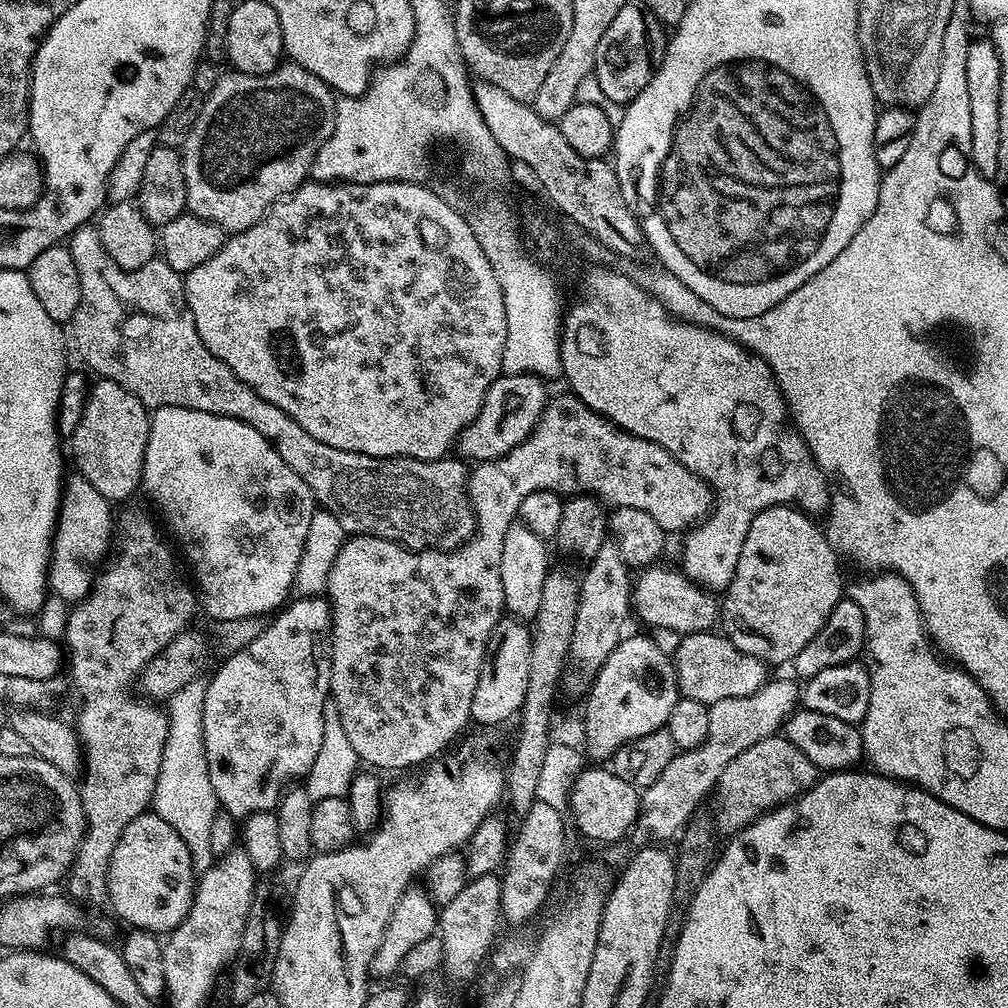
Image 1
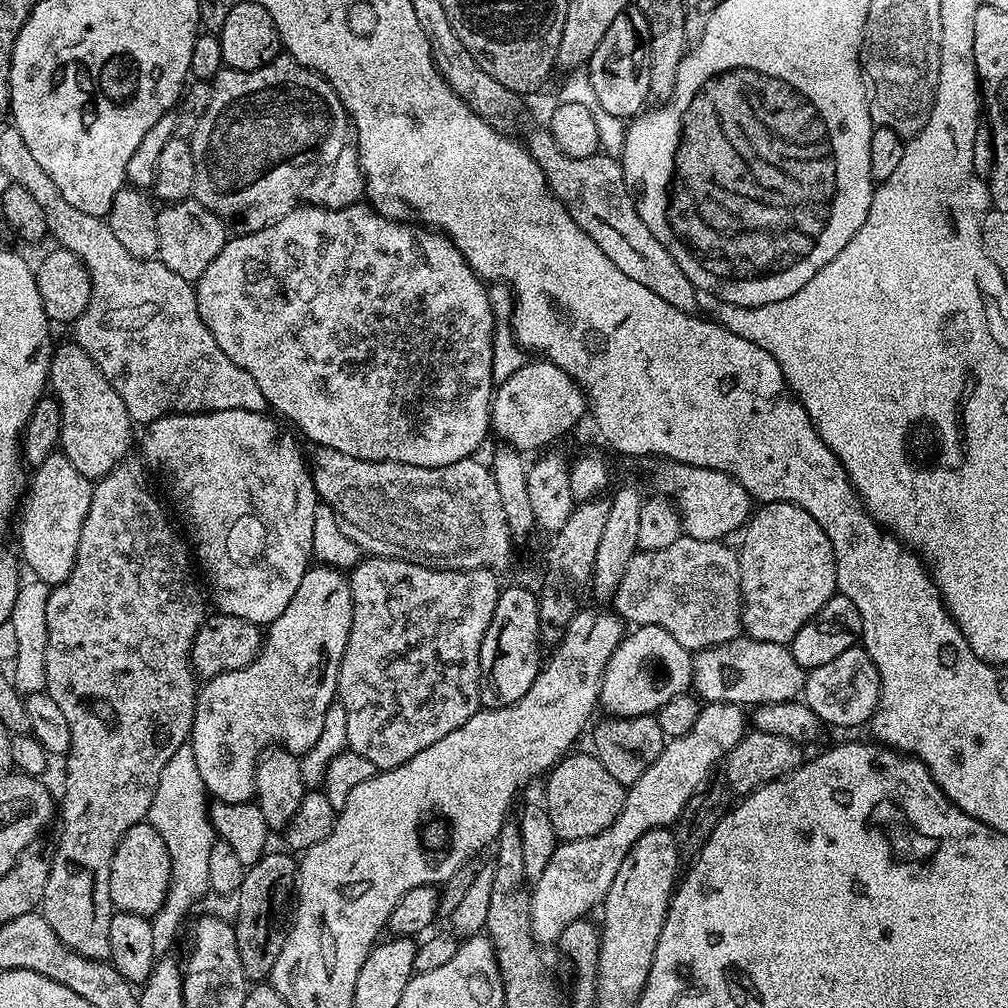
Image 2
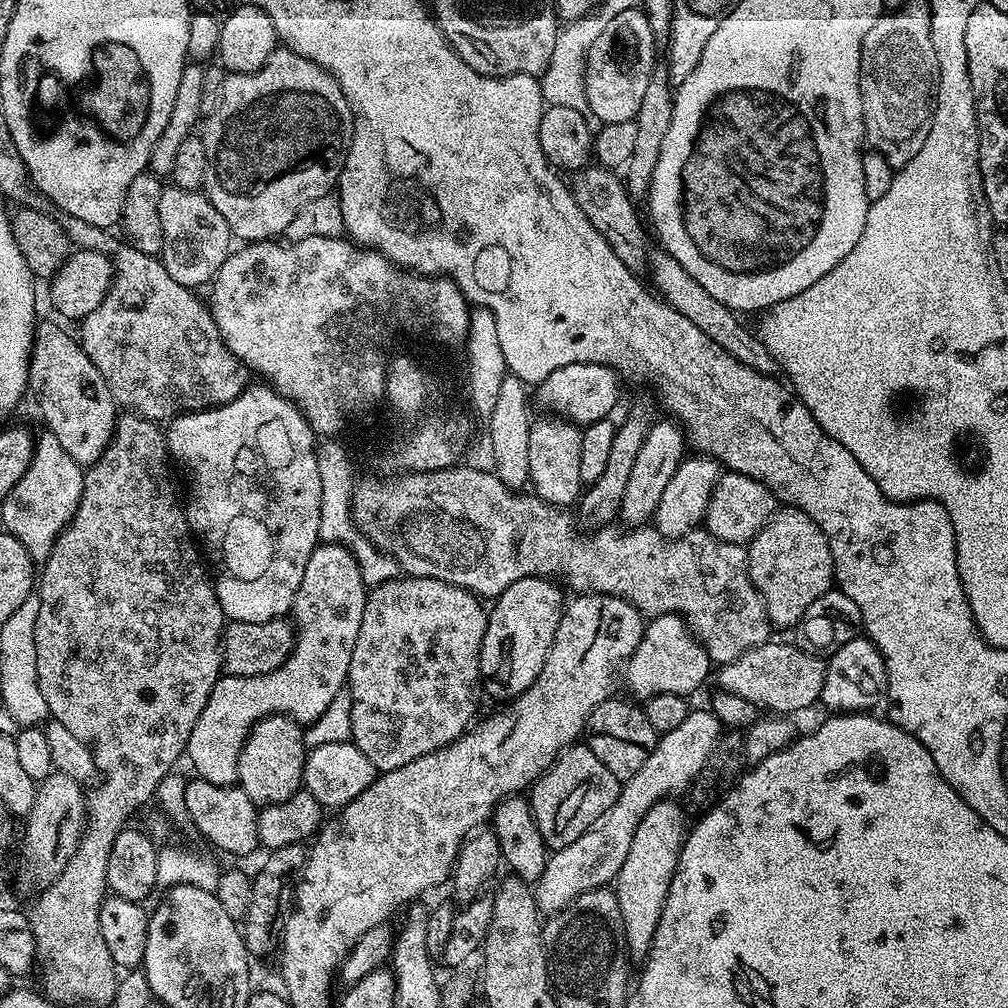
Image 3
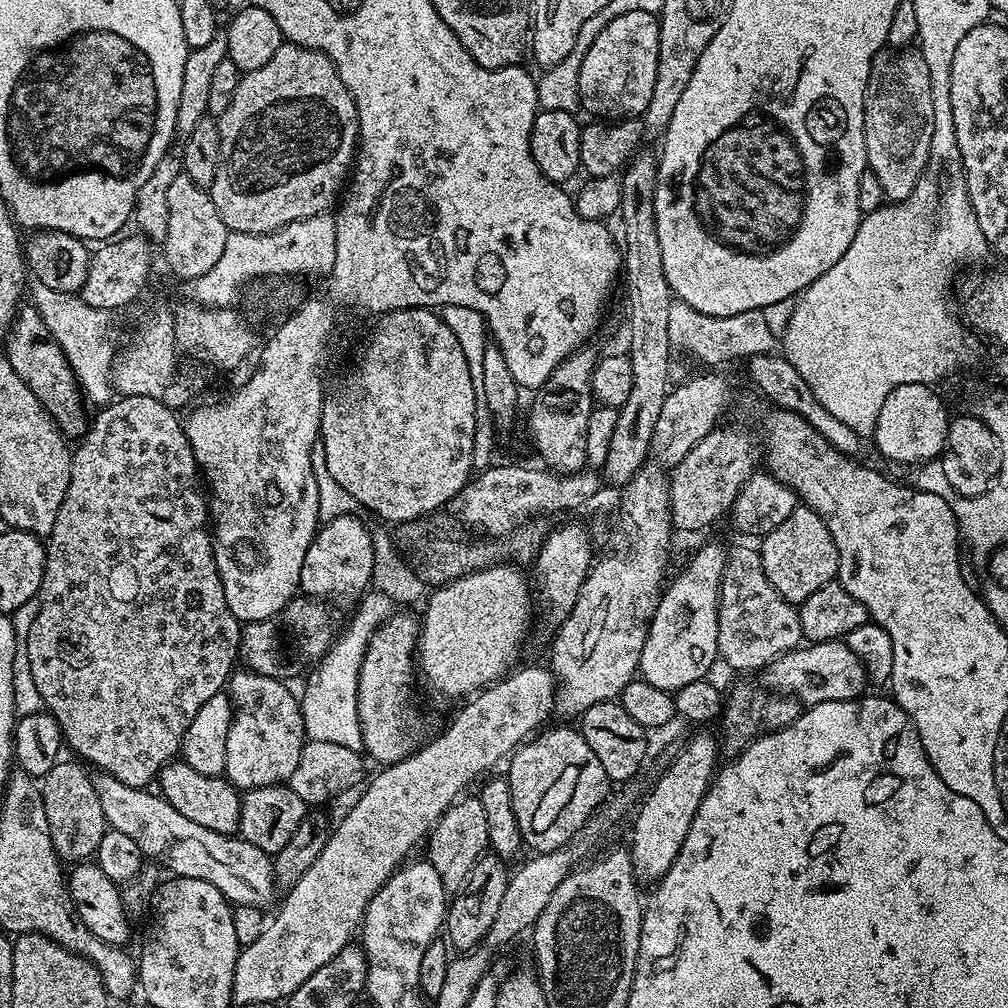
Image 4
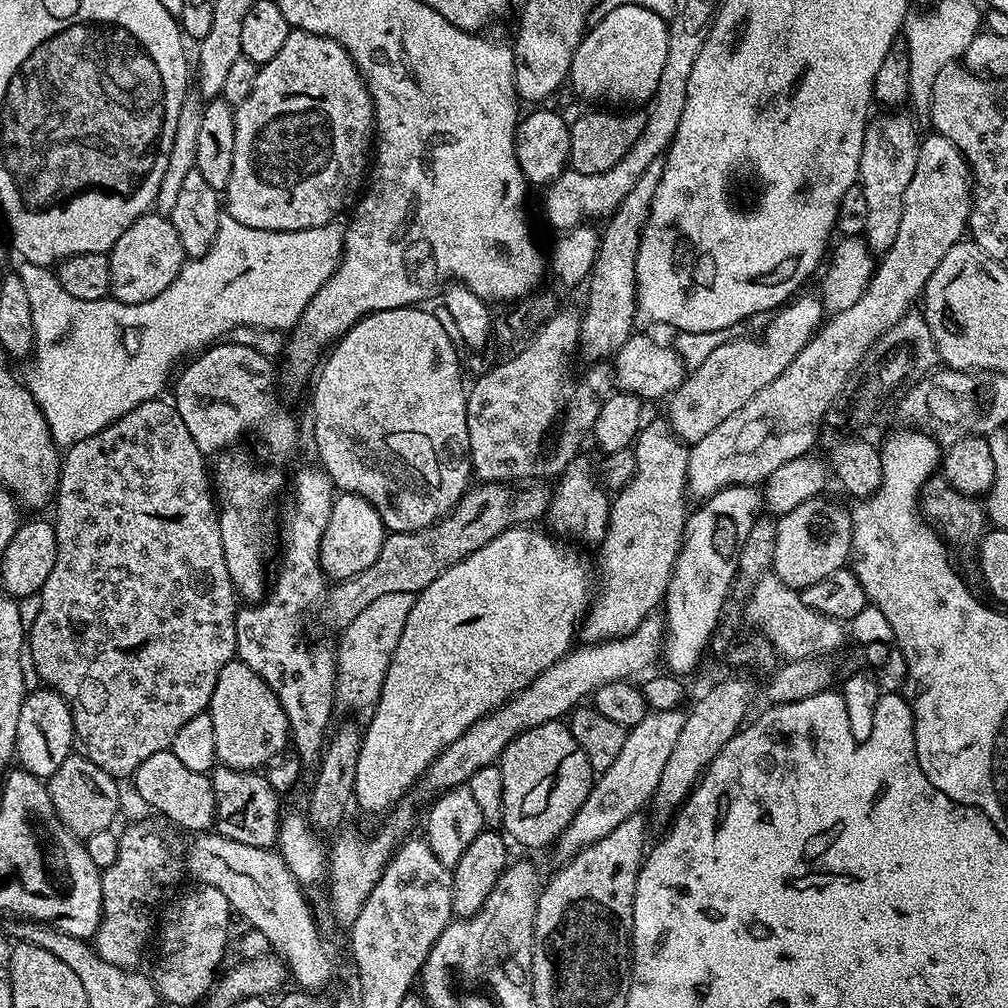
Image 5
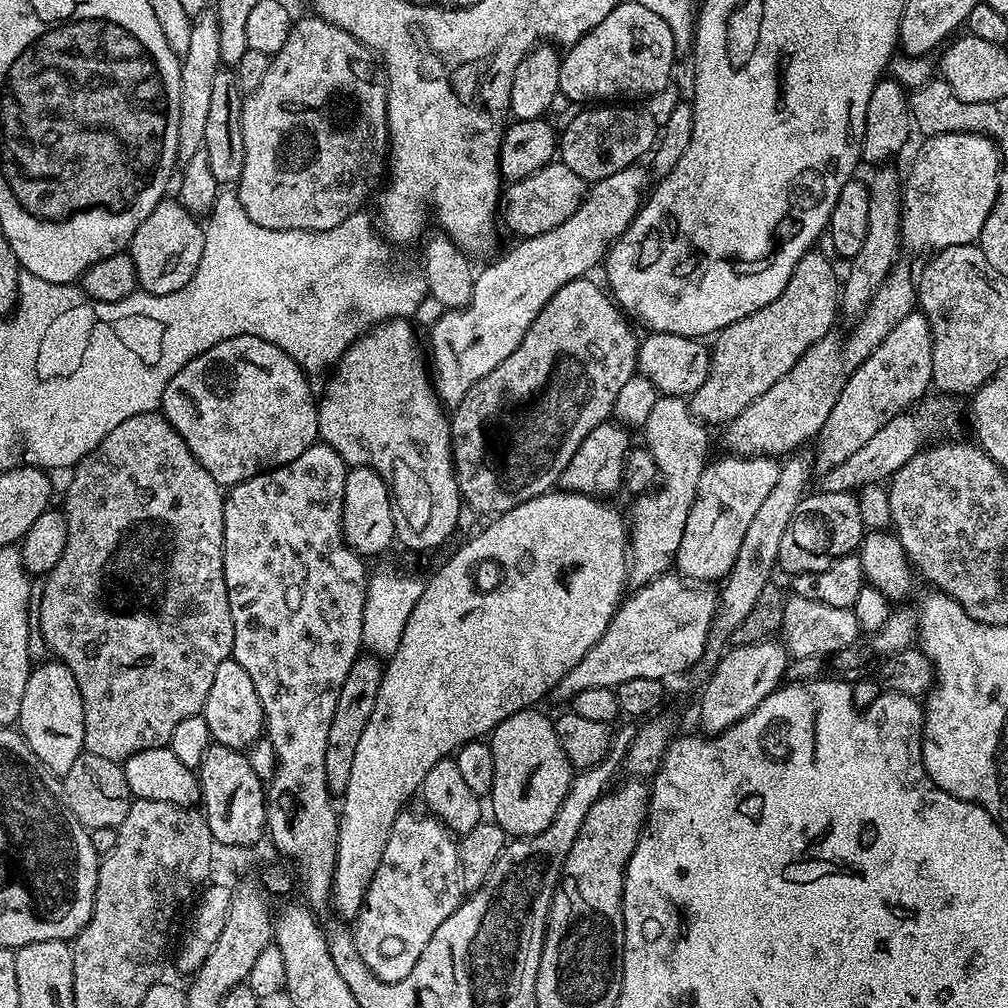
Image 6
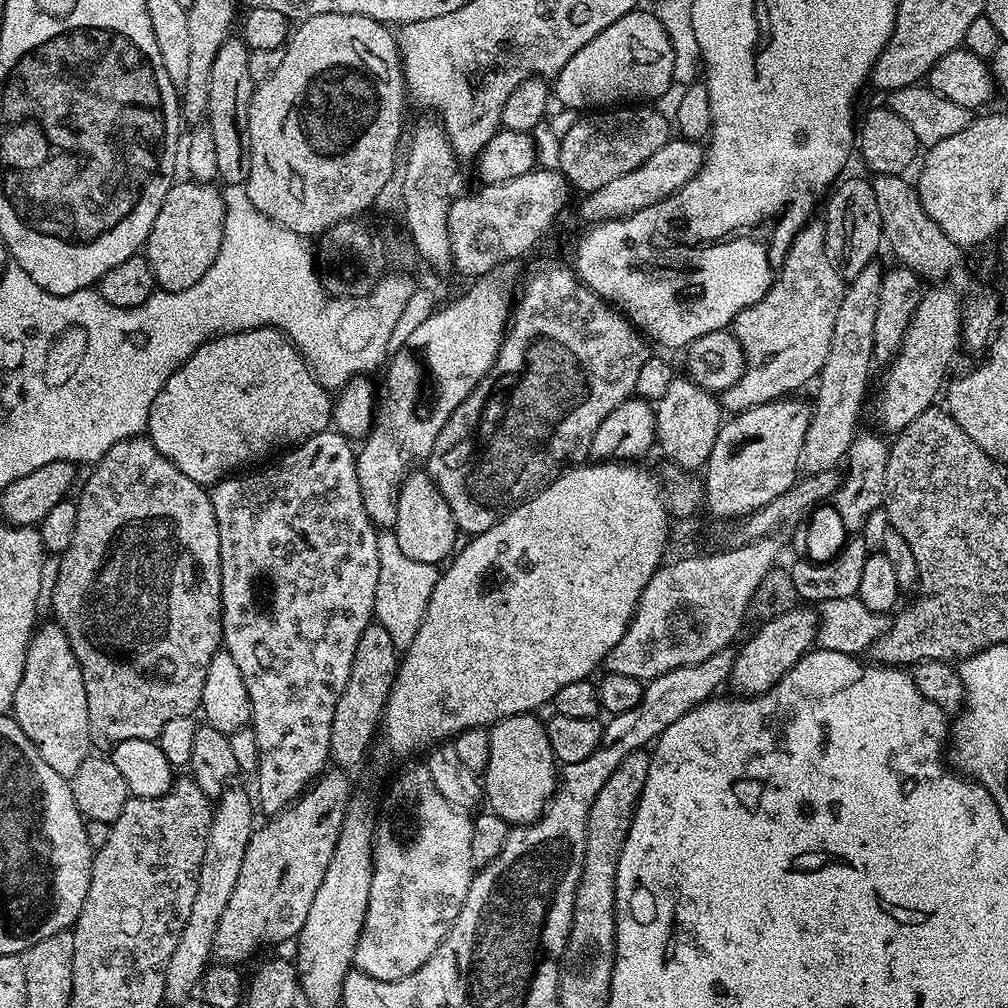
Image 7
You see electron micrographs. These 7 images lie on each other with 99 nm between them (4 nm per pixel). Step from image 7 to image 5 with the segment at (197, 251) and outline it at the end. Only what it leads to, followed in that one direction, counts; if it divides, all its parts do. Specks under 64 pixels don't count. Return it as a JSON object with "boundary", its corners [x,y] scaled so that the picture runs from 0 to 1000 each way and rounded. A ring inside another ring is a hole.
{"boundary":[[[144,212],[135,217],[129,228],[117,236],[106,255],[109,260],[110,297],[126,302],[149,300],[149,296],[157,296],[161,288],[165,288],[169,280],[177,276],[185,260],[181,236],[177,234],[170,217],[163,212]]]}

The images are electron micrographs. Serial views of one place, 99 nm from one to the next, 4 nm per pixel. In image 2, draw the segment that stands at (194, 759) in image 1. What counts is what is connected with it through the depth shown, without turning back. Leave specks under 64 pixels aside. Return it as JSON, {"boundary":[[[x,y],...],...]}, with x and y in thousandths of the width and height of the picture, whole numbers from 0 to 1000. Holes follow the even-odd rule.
{"boundary":[[[184,740],[175,745],[173,752],[165,756],[161,764],[161,772],[157,784],[153,788],[153,796],[149,796],[149,804],[145,811],[146,816],[150,817],[153,823],[165,835],[165,841],[171,852],[171,874],[167,880],[165,895],[160,899],[155,908],[150,910],[151,922],[153,923],[153,942],[156,949],[168,947],[172,943],[171,936],[179,925],[179,916],[187,909],[187,904],[208,885],[208,843],[215,835],[213,821],[210,820],[208,813],[208,791],[202,777],[200,768],[196,768],[196,756],[192,756],[192,748],[189,741]]]}

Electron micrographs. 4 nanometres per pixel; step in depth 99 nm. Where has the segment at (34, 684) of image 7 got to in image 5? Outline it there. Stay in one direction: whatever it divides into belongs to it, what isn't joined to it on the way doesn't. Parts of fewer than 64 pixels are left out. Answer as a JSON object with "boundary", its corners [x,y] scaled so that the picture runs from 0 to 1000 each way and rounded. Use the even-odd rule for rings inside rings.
{"boundary":[[[40,681],[36,686],[29,686],[25,689],[22,696],[22,704],[18,704],[18,728],[16,729],[15,749],[18,758],[20,754],[19,761],[23,765],[41,772],[52,770],[54,764],[58,764],[58,760],[62,760],[62,756],[65,756],[65,752],[72,749],[74,734],[75,725],[73,724],[73,716],[71,715],[71,705],[67,697],[60,689],[53,687],[47,681]]]}

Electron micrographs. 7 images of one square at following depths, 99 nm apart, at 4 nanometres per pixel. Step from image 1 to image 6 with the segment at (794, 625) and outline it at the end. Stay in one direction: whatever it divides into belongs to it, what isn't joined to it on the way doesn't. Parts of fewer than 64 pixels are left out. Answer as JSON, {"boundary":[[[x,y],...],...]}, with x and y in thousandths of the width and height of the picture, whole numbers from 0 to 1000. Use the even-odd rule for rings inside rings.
{"boundary":[[[811,487],[809,491],[799,491],[792,498],[790,512],[780,522],[780,530],[776,530],[772,560],[782,569],[819,565],[831,554],[846,551],[857,539],[859,525],[846,489]]]}

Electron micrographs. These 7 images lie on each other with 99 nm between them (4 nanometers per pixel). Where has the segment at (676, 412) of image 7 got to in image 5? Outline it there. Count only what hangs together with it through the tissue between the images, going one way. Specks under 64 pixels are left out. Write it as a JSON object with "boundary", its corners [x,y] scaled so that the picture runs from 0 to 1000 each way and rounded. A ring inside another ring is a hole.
{"boundary":[[[662,416],[645,417],[631,432],[629,474],[605,496],[603,525],[593,541],[599,584],[590,588],[577,616],[577,631],[584,639],[624,631],[656,602],[667,563],[671,561],[671,551],[679,537],[679,520],[685,511],[685,444],[667,428]]]}

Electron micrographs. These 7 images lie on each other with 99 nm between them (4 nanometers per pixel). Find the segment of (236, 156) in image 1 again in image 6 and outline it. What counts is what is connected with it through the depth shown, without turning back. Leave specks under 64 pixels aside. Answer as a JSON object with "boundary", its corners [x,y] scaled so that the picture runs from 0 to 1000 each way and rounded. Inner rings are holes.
{"boundary":[[[316,18],[310,20],[295,19],[288,30],[288,38],[284,38],[284,46],[276,50],[268,62],[268,69],[263,79],[257,83],[256,89],[242,95],[242,104],[238,120],[240,121],[240,145],[242,146],[242,164],[236,184],[236,197],[244,212],[256,224],[264,224],[268,228],[304,228],[318,230],[327,228],[347,212],[358,209],[369,189],[374,189],[373,182],[378,182],[383,171],[385,157],[385,81],[383,72],[375,63],[374,57],[355,38],[351,38],[335,26]]]}

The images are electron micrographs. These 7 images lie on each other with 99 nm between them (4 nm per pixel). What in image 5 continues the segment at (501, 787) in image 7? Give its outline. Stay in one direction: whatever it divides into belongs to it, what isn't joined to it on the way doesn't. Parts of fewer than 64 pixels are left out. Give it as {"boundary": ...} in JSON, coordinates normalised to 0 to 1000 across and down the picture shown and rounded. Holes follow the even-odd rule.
{"boundary":[[[556,714],[514,728],[500,742],[494,761],[498,768],[499,824],[524,841],[540,841],[544,836],[545,840],[555,833],[589,777],[581,744],[573,740],[566,721]]]}

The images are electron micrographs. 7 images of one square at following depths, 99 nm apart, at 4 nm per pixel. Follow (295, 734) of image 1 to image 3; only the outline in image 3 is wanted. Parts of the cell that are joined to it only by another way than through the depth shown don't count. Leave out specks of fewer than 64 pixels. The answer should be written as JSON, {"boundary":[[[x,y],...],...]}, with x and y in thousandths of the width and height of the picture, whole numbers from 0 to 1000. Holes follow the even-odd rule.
{"boundary":[[[314,540],[308,550],[308,558],[304,558],[304,569],[300,569],[300,577],[296,577],[296,589],[290,598],[288,611],[292,616],[292,638],[282,660],[259,671],[219,670],[212,685],[208,685],[204,701],[200,703],[200,708],[196,708],[192,724],[188,724],[185,743],[185,754],[190,757],[194,765],[191,767],[197,773],[213,778],[233,779],[240,740],[248,724],[260,712],[285,708],[295,718],[305,720],[323,708],[323,700],[331,696],[335,688],[342,686],[345,678],[347,649],[351,649],[351,637],[355,637],[355,625],[359,625],[359,605],[364,596],[363,580],[355,565],[355,558],[351,558],[351,550],[334,540]]]}

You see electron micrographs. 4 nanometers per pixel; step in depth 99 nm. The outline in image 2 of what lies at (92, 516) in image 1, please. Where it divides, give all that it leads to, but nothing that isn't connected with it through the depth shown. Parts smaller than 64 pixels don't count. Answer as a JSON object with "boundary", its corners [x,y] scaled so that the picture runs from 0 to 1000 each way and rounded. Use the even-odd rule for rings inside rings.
{"boundary":[[[59,446],[51,448],[41,460],[35,461],[33,468],[36,469],[33,472],[31,469],[30,483],[23,493],[22,503],[18,508],[18,516],[20,512],[20,548],[24,551],[23,559],[26,563],[26,559],[28,559],[29,565],[33,567],[31,570],[35,574],[55,581],[65,577],[65,573],[69,573],[71,568],[79,537],[79,523],[89,506],[89,494],[93,480],[81,470],[77,470],[77,466],[73,466],[69,454],[65,454]]]}

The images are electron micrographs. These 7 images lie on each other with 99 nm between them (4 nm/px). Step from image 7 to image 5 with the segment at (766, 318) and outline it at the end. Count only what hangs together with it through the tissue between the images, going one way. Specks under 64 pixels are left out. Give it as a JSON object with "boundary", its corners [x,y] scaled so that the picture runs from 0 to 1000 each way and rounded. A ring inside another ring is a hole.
{"boundary":[[[791,293],[782,299],[765,314],[766,318],[758,325],[758,330],[751,337],[733,337],[727,335],[707,347],[705,352],[691,365],[680,372],[677,383],[667,390],[662,398],[661,416],[668,429],[686,442],[691,440],[708,423],[720,419],[724,411],[736,407],[756,383],[764,383],[780,363],[788,359],[788,355],[804,339],[810,326],[819,317],[819,307],[813,293]]]}

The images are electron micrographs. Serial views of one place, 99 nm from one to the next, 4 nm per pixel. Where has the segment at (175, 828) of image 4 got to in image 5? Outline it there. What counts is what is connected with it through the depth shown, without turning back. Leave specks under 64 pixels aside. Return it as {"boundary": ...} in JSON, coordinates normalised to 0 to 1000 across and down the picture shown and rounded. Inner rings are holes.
{"boundary":[[[207,823],[195,828],[194,833],[187,841],[185,849],[185,865],[191,869],[193,876],[215,880],[224,889],[229,904],[243,913],[246,921],[255,921],[264,927],[266,939],[276,945],[284,953],[284,959],[289,971],[295,972],[301,983],[311,986],[316,985],[320,976],[329,972],[329,952],[317,934],[317,927],[313,923],[313,913],[310,910],[310,903],[306,893],[302,890],[303,882],[294,874],[292,867],[288,867],[288,859],[278,850],[277,844],[270,841],[244,839],[244,835],[232,835],[232,831],[224,831],[213,823]]]}

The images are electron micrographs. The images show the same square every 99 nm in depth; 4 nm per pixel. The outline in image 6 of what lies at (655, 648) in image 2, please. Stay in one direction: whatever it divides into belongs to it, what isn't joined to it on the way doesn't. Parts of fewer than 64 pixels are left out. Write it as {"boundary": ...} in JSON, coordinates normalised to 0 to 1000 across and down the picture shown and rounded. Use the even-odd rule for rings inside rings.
{"boundary":[[[718,450],[715,456],[709,456],[698,462],[698,469],[692,478],[692,490],[688,494],[688,502],[685,502],[685,514],[681,514],[681,526],[677,526],[677,538],[669,557],[674,570],[687,577],[714,577],[726,566],[732,546],[736,546],[736,534],[740,534],[744,517],[748,515],[748,510],[752,510],[764,486],[768,486],[768,478],[772,478],[774,469],[774,460],[764,452]]]}

